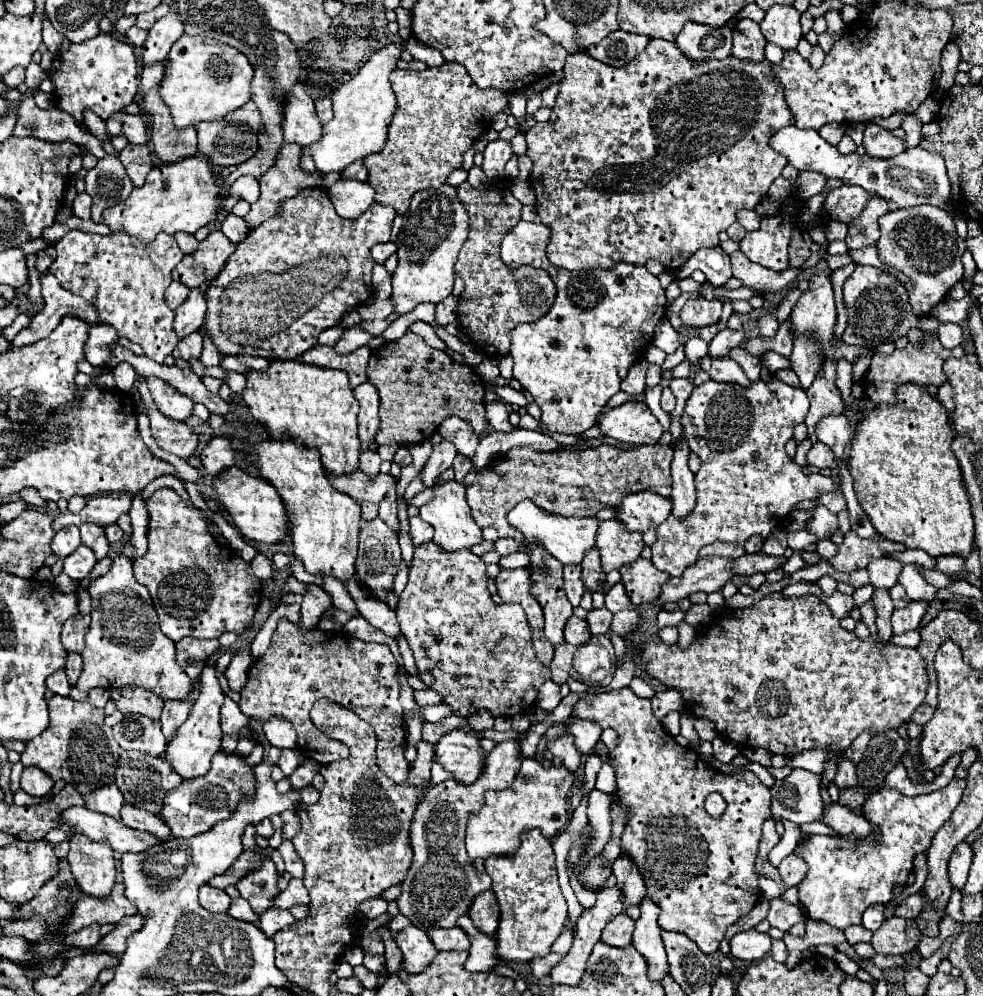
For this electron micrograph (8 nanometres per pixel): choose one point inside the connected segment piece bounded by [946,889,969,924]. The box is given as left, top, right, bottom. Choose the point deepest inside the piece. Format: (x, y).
(953, 909)

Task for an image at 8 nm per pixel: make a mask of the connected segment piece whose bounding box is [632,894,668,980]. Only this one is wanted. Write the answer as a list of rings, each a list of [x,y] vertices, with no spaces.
[[[646,894],[640,902],[640,918],[636,920],[634,930],[634,948],[646,958],[648,962],[648,976],[654,980],[662,980],[668,974],[668,962],[666,952],[660,936],[658,926],[658,906],[652,902],[652,898]]]

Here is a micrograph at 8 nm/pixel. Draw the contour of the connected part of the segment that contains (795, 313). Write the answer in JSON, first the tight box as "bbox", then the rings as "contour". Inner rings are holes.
{"bbox":[790,274,868,362],"contour":[[[816,274],[808,280],[808,290],[798,298],[798,302],[796,302],[796,306],[790,314],[790,320],[794,324],[794,336],[808,332],[808,330],[812,330],[816,334],[816,340],[822,344],[822,348],[826,352],[826,358],[834,358],[834,360],[846,358],[848,362],[856,362],[862,354],[868,352],[862,346],[846,346],[844,342],[834,340],[832,328],[834,328],[834,322],[836,322],[836,306],[834,306],[832,282],[830,282],[830,276],[826,276],[826,274]]]}

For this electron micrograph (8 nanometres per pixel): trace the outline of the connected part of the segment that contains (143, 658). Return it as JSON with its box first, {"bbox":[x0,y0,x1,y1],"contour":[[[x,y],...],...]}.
{"bbox":[76,556,192,700],"contour":[[[118,556],[112,560],[108,574],[96,578],[88,592],[92,596],[92,624],[86,634],[86,648],[82,652],[84,670],[76,682],[78,690],[92,690],[92,688],[124,688],[124,686],[138,686],[144,690],[154,692],[162,700],[186,700],[192,688],[192,680],[184,674],[184,670],[176,662],[176,646],[174,642],[162,634],[158,626],[158,616],[152,606],[152,598],[146,586],[138,584],[132,574],[132,560],[126,556]]]}

